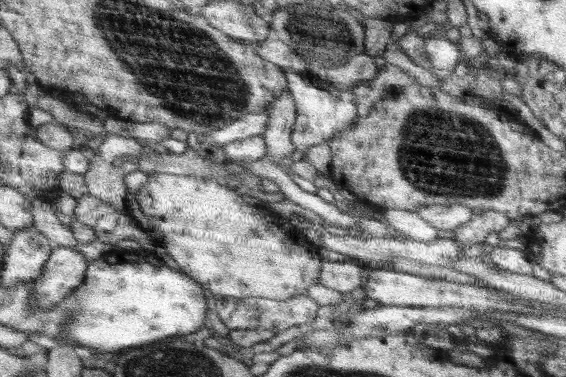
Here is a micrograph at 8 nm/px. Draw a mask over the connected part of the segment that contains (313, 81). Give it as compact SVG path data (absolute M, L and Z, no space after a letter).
M287 70L288 86L290 95L295 103L296 120L291 134L291 142L295 152L293 157L297 160L305 158L310 146L324 142L330 142L336 132L346 130L352 125L352 118L356 118L353 94L350 89L340 89L330 82L309 74L293 73Z

